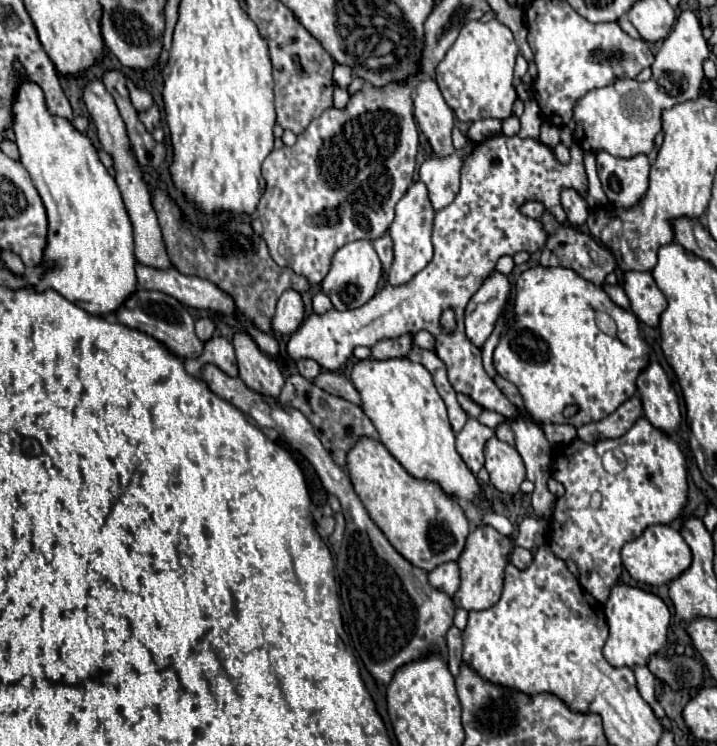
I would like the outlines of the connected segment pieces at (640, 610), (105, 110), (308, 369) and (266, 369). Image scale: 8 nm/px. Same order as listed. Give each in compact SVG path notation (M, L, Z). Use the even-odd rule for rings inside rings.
M618 583L612 589L604 609L606 609L606 623L610 629L610 637L604 645L604 657L612 667L634 669L638 665L648 665L648 661L666 647L670 611L658 595Z
M94 81L90 85L84 87L84 101L86 107L98 127L98 139L102 143L102 149L114 159L114 169L116 169L116 183L122 191L122 199L124 205L128 209L132 227L134 227L134 243L136 243L136 261L146 265L146 267L158 267L158 269L170 269L170 257L166 255L166 247L164 247L164 239L162 239L162 229L158 223L158 215L152 207L152 195L148 189L148 183L144 181L144 173L134 157L128 133L126 133L126 125L120 117L120 111L112 99L112 95L106 91L106 87L100 81Z
M302 359L302 361L298 361L296 369L298 369L298 373L300 373L304 379L308 379L308 381L314 381L314 379L318 377L318 373L320 373L320 365L318 365L316 361L312 361L312 359Z
M248 333L234 335L232 343L238 357L240 379L246 383L246 387L260 395L276 399L284 387L284 373L278 369L276 361L262 355Z

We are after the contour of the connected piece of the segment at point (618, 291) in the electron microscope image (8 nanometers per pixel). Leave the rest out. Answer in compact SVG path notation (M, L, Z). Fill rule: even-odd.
M604 285L604 289L618 307L622 307L626 311L630 309L630 301L628 301L628 297L626 297L626 293L624 293L624 289L620 285Z

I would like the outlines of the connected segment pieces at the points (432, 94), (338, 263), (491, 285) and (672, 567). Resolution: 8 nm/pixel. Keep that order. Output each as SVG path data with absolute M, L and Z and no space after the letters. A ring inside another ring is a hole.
M426 79L418 85L418 95L414 99L414 115L418 127L428 137L436 157L446 157L456 151L452 145L454 113L442 99L436 81Z
M352 241L348 245L344 245L332 259L332 269L326 275L326 279L322 281L322 293L326 293L332 301L334 307L338 307L338 311L346 311L346 307L362 307L362 303L368 303L380 283L380 275L382 275L382 265L380 259L372 247L370 241ZM342 293L352 295L352 303L346 305L340 297Z
M494 271L466 307L466 335L476 347L482 347L482 343L490 337L508 301L510 301L508 277Z
M654 525L648 527L642 537L638 537L636 541L630 541L622 547L622 563L624 569L638 581L644 585L654 585L654 587L662 587L668 585L670 581L674 581L678 575L682 575L682 571L686 571L686 567L690 567L690 547L688 543L682 539L682 533L668 527L668 525Z

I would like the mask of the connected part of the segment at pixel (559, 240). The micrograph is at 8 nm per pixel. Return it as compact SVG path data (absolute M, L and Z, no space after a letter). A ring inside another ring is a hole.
M530 201L526 205L522 205L520 209L524 215L528 217L540 217L542 223L544 223L544 229L550 233L548 241L546 241L546 247L542 249L542 257L540 257L540 265L542 267L570 267L572 271L578 271L578 275L582 275L586 281L602 287L604 285L604 279L608 273L614 273L616 269L616 263L614 263L614 257L612 253L600 245L596 239L592 239L590 235L582 233L580 229L572 227L572 225L558 225L546 211L540 203L536 201Z

